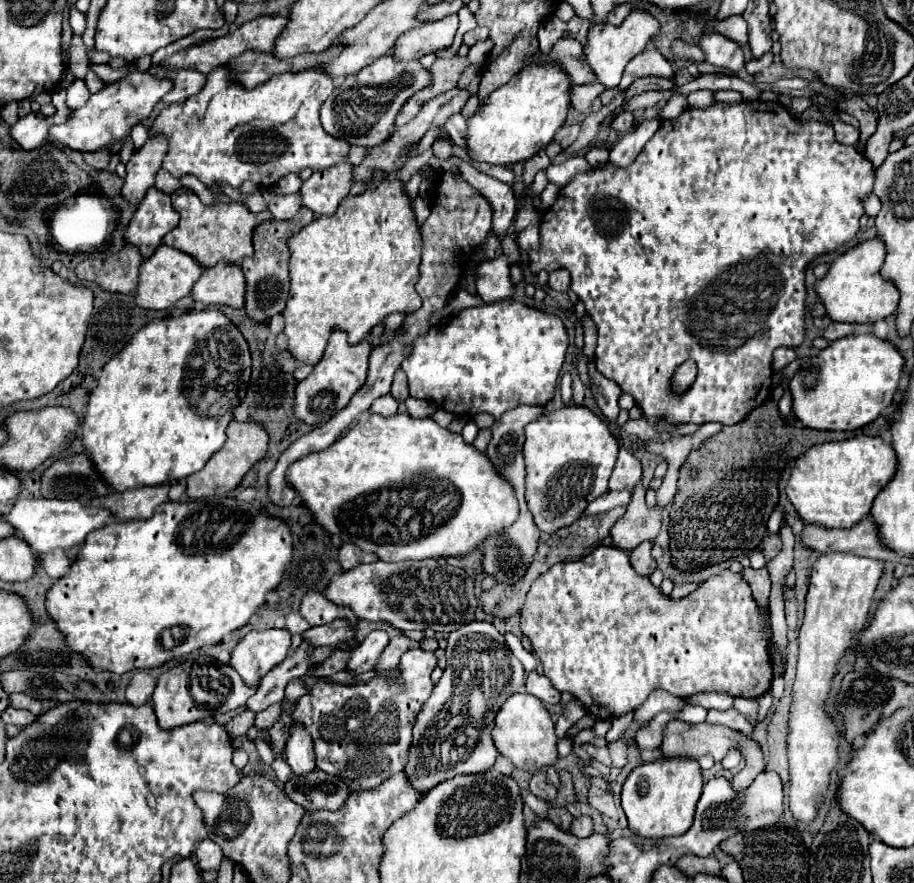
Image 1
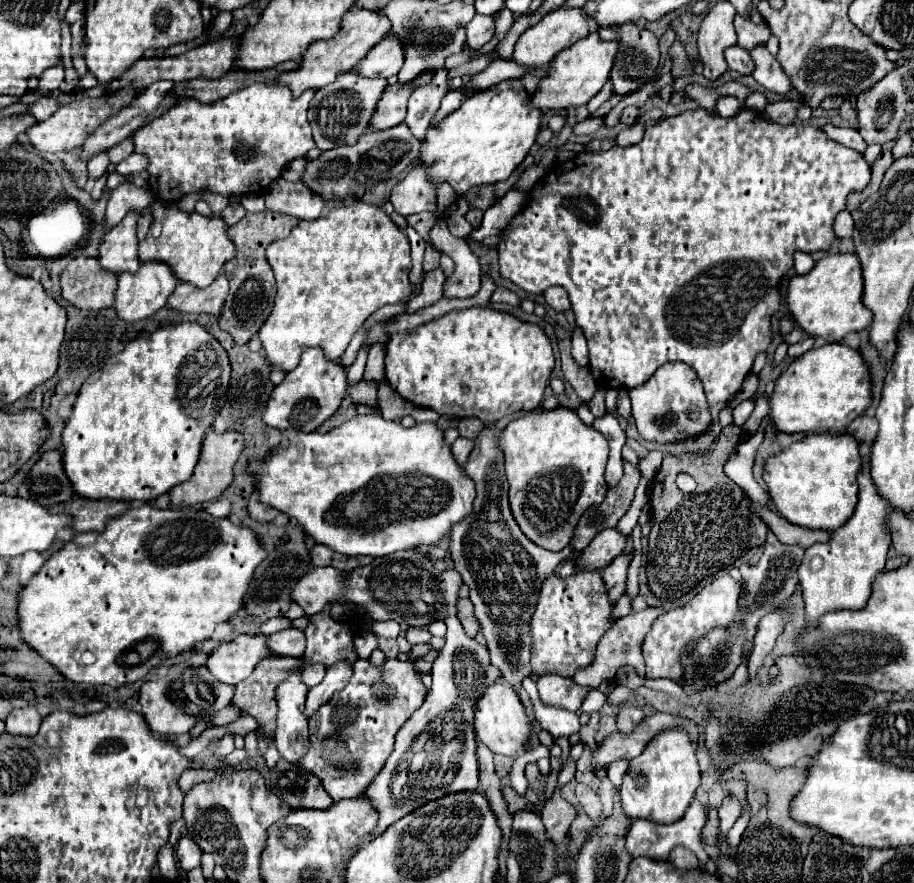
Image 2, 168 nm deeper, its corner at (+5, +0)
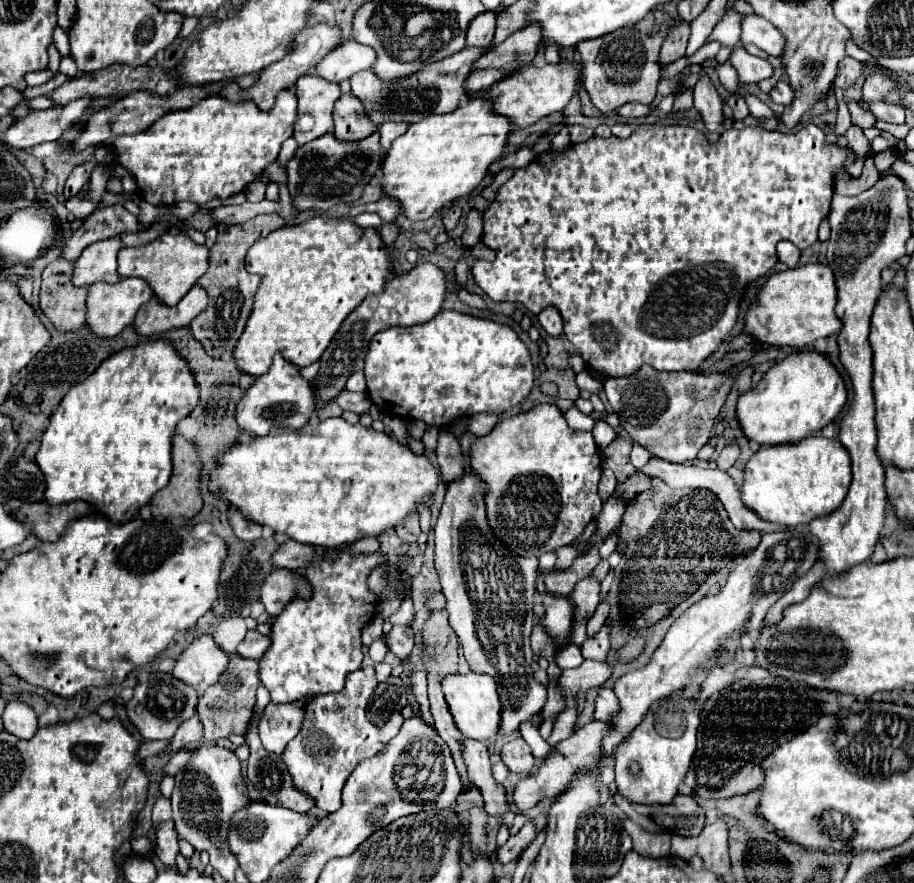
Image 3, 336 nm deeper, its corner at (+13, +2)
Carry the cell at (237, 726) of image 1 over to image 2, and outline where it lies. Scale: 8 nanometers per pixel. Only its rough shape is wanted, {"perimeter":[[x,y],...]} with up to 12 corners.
{"perimeter":[[224,736],[214,750],[216,758],[222,758],[234,750],[234,738]]}

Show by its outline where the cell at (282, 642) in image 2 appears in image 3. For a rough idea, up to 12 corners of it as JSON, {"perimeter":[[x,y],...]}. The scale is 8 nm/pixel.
{"perimeter":[[248,630],[238,644],[242,658],[260,660],[270,648],[270,636]]}

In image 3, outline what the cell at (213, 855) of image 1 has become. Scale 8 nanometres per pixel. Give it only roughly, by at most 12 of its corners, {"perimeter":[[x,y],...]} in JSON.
{"perimeter":[[174,822],[156,830],[156,856],[166,866],[176,866],[178,834]]}

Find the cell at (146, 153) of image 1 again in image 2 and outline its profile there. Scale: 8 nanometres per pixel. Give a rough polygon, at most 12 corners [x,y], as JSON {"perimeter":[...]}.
{"perimeter":[[130,182],[108,200],[104,230],[128,212],[142,212],[154,196]]}

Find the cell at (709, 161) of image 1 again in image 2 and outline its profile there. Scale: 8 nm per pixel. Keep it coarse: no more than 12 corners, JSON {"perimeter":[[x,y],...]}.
{"perimeter":[[688,110],[558,160],[500,276],[600,388],[728,402],[870,164]]}

